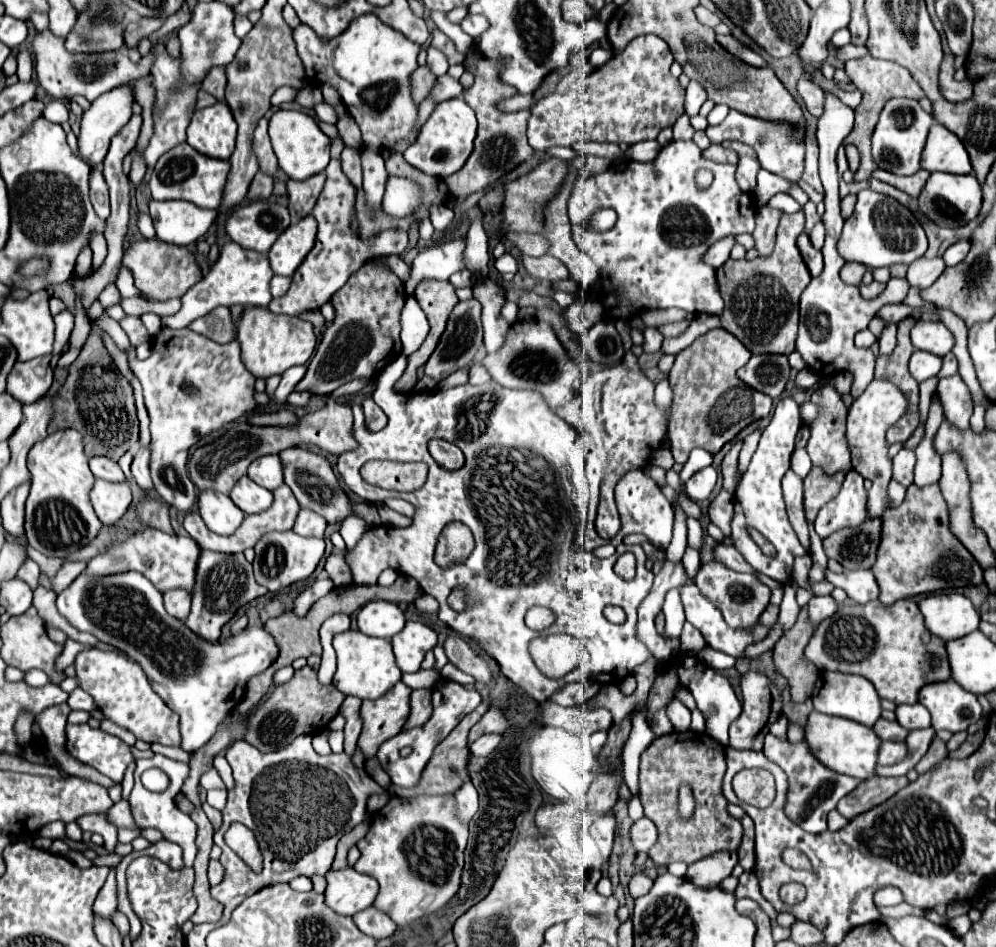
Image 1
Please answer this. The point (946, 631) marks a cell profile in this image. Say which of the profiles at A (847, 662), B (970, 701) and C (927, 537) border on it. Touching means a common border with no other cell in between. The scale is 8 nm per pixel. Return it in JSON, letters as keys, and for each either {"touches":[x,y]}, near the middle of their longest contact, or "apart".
{"A":{"touches":[926,626]},"B":"apart","C":{"touches":[941,590]}}

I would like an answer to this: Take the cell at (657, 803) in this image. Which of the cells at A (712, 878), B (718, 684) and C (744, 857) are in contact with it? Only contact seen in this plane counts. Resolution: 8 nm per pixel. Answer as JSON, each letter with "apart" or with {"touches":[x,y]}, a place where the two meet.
{"A":{"touches":[712,854]},"B":{"touches":[714,738]},"C":{"touches":[742,834]}}

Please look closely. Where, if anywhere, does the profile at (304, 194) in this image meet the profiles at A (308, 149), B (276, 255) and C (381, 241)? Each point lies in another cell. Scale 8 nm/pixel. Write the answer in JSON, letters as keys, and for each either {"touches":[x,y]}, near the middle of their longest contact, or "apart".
{"A":{"touches":[307,177]},"B":{"touches":[300,220]},"C":{"touches":[319,193]}}

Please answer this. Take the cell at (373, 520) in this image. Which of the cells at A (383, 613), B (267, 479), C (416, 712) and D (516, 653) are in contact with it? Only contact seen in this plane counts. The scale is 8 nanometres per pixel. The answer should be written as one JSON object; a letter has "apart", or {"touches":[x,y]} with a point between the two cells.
{"A":"apart","B":{"touches":[282,469]},"C":"apart","D":{"touches":[343,487]}}

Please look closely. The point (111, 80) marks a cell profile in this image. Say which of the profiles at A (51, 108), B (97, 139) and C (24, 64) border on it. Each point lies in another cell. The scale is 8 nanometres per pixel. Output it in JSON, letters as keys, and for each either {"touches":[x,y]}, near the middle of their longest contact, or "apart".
{"A":{"touches":[59,99]},"B":{"touches":[110,90]},"C":{"touches":[33,64]}}

